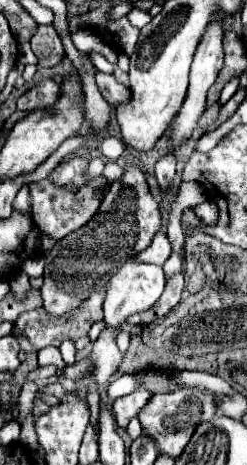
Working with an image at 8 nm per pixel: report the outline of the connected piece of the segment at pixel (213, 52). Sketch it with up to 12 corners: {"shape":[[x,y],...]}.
{"shape":[[222,19],[210,21],[190,69],[188,95],[168,141],[182,145],[222,65]]}

